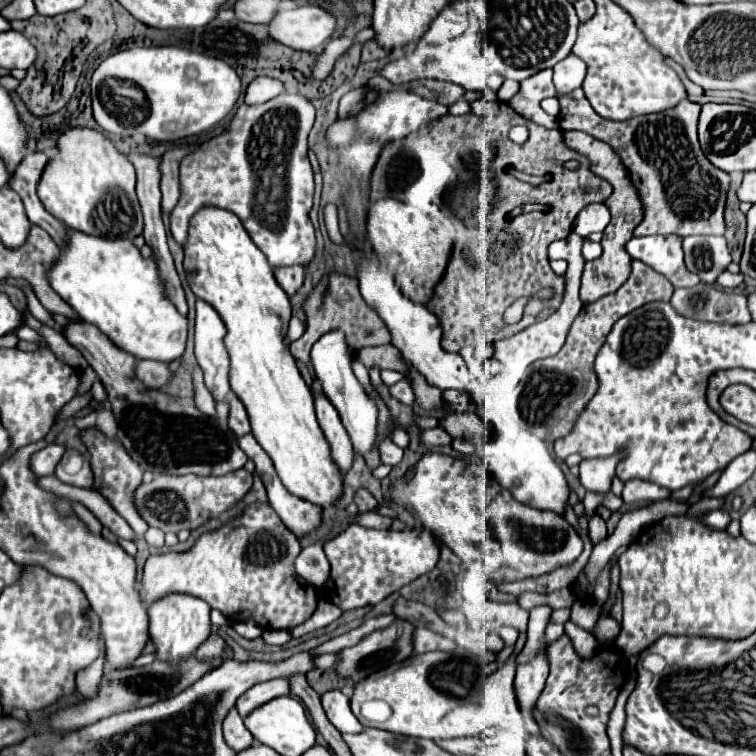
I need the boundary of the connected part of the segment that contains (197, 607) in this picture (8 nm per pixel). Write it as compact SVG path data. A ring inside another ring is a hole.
M171 596L161 598L159 602L153 602L149 612L149 640L155 644L155 658L159 662L181 662L189 656L195 656L197 648L207 642L211 634L211 622L209 622L209 606L207 602L191 596Z

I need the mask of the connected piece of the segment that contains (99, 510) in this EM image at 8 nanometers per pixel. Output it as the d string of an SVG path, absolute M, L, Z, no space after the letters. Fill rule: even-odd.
M43 476L39 482L43 482L43 488L47 488L47 490L55 490L61 496L67 496L71 500L77 500L77 502L85 504L99 518L99 522L103 526L107 526L113 534L117 534L121 538L127 538L127 540L135 540L137 538L137 534L127 526L127 522L113 510L113 506L99 492L63 484L55 476Z

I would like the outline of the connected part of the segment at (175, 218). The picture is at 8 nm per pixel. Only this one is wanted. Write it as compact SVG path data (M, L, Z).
M281 94L267 104L249 106L241 104L229 128L207 140L197 152L181 162L181 200L171 212L171 234L177 244L185 246L189 220L201 206L217 206L239 216L255 246L267 256L271 268L301 264L307 266L315 252L315 230L309 220L313 206L313 170L307 158L307 136L315 120L313 104L299 94Z

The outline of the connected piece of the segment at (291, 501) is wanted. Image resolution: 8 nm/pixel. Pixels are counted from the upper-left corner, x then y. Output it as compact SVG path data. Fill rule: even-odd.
M251 432L239 438L239 446L255 462L255 474L259 474L259 478L263 480L263 484L267 488L269 504L279 514L283 524L297 536L311 532L321 522L321 508L291 494L283 486L283 482L279 480L279 476L273 468L271 458L265 454L265 450L259 446L259 442L255 440L255 436Z

